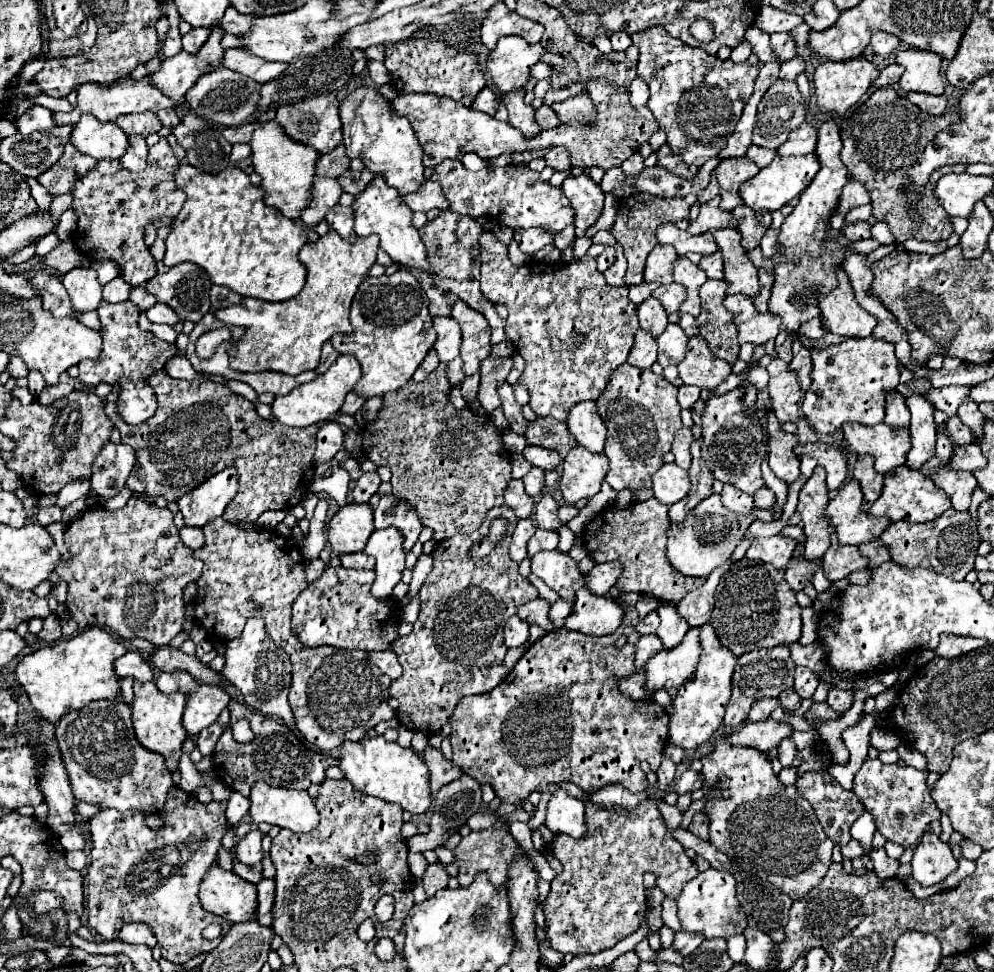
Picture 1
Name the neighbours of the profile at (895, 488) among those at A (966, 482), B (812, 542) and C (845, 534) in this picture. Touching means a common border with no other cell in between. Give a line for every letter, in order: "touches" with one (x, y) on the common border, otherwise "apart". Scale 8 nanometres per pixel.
A: touches (937, 486)
B: apart
C: touches (880, 516)

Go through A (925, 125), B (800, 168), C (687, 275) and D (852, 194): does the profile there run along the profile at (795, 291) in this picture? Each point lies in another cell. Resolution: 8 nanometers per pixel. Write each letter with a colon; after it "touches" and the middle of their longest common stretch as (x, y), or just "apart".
A: touches (840, 152)
B: touches (814, 174)
C: apart
D: touches (840, 195)

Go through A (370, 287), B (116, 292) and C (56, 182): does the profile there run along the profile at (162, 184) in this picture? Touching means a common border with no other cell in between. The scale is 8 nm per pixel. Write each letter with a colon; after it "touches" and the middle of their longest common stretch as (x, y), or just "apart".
A: apart
B: touches (125, 281)
C: touches (83, 175)

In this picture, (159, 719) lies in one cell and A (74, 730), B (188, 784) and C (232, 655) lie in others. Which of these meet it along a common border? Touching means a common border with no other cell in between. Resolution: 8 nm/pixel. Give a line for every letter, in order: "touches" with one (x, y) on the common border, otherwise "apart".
A: touches (143, 745)
B: touches (181, 750)
C: apart

